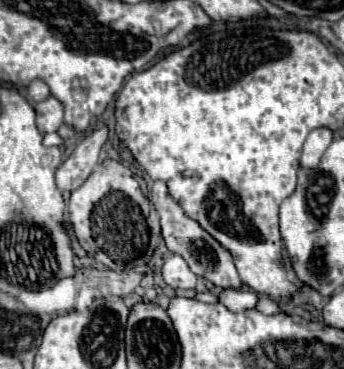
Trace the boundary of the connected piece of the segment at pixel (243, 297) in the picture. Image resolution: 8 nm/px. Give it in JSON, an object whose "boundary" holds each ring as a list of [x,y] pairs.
{"boundary":[[[225,289],[219,295],[221,303],[229,309],[229,311],[247,311],[247,309],[255,309],[259,303],[259,295],[255,291],[247,291],[247,289]]]}

